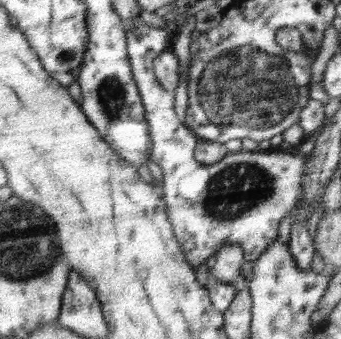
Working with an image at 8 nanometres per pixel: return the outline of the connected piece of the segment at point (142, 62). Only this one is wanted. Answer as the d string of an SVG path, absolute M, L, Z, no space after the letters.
M139 19L126 33L133 79L153 140L149 157L162 169L166 214L181 250L194 268L213 257L225 243L241 245L244 261L256 261L277 239L280 221L295 211L309 154L298 153L298 146L294 146L284 147L285 153L228 153L211 166L199 163L194 158L198 136L177 117L174 91L165 90L154 73L153 60L171 44L169 32L169 28L154 28Z

